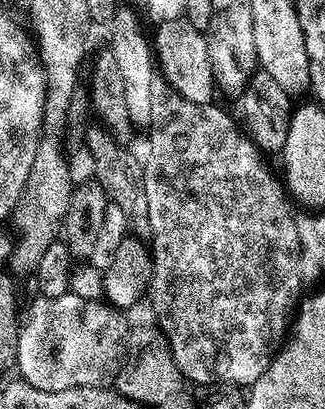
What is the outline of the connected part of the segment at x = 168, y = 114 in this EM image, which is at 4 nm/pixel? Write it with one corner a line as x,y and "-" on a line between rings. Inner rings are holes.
161,77
152,79
151,96
151,148
147,151
147,159
143,163
143,180
145,181
145,201
147,202
146,230
151,231
149,250
151,253
151,281
149,284
149,300
155,310
157,326
167,338
171,346
173,361
177,361
177,369
181,369
184,380
188,384
210,385
212,383
232,383
234,387
250,388
269,369
275,360
277,348
286,340
293,316
300,306
301,296
305,290
302,279
301,261
303,246
299,244
295,215
287,205
284,188
280,180
267,172
262,163
260,152
249,142
248,136
219,107
211,107
210,102
194,103
185,101
176,91
168,87

